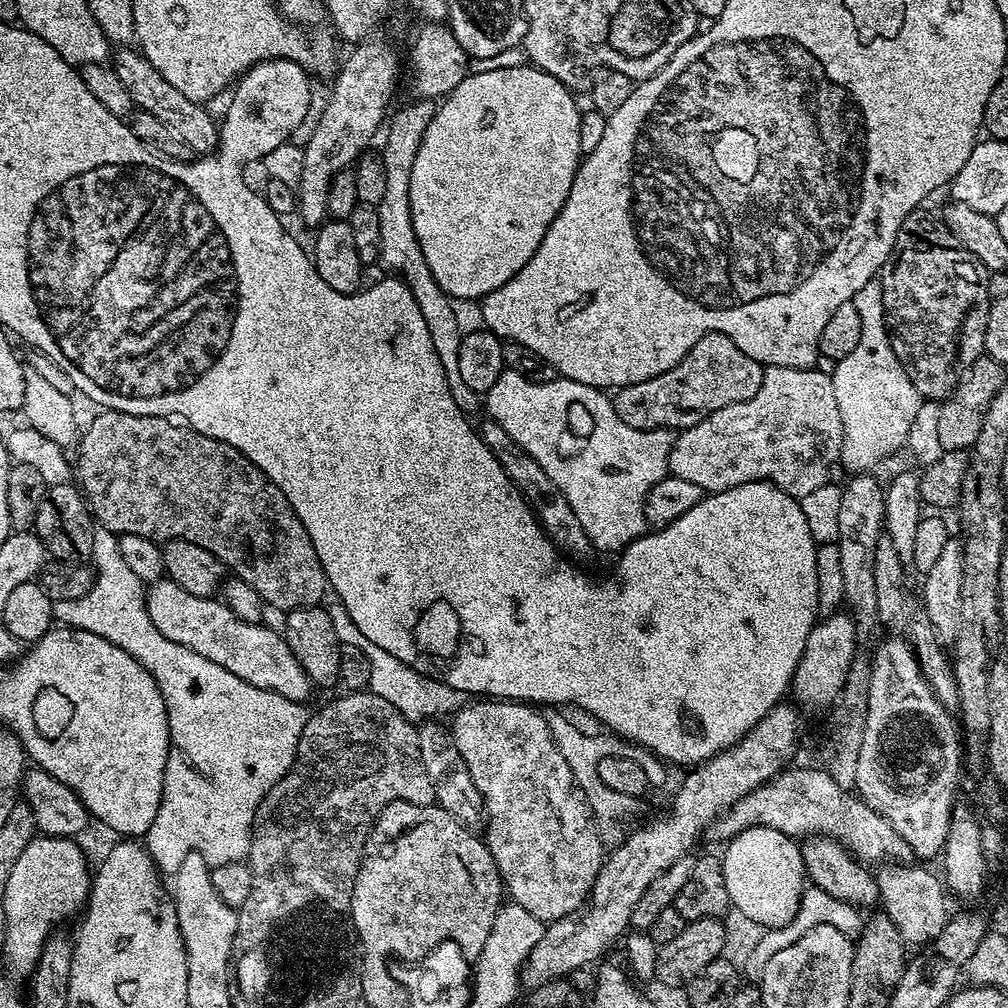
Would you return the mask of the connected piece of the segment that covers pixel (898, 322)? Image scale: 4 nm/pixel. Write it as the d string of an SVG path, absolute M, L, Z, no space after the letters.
M920 214L905 218L898 230L898 238L894 238L894 246L888 260L878 273L882 286L882 306L884 322L888 325L888 336L892 340L894 354L902 362L910 382L918 390L925 401L943 402L956 388L964 371L984 355L984 339L986 338L986 314L990 303L988 296L989 273L950 234L950 230L939 219L923 220Z

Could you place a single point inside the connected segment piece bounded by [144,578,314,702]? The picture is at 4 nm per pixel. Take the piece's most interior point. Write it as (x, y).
(259, 655)

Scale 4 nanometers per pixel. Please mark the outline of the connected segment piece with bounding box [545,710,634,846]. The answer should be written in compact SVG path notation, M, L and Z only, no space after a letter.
M550 710L545 713L547 724L550 726L551 737L554 738L559 753L562 754L562 758L565 758L566 764L570 767L570 772L573 774L576 784L586 795L586 800L595 816L596 827L600 832L600 840L606 846L615 846L621 843L626 835L624 822L632 812L634 800L631 796L610 790L602 782L602 778L598 775L598 763L602 762L604 757L623 753L626 748L625 741L612 734L603 734L604 736L600 737L592 736L560 712L563 711Z

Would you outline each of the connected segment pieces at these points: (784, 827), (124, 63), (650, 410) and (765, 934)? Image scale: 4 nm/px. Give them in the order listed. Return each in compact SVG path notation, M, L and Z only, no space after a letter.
M785 767L774 779L743 796L728 809L727 813L717 817L707 829L707 837L727 842L748 828L765 827L777 829L779 833L784 833L795 840L804 840L813 835L833 837L862 862L869 862L868 860L882 862L886 859L906 862L913 857L911 849L898 832L860 797L840 787L825 769L792 767Z
M117 47L114 60L115 56L114 69L118 79L139 111L154 114L154 118L166 122L166 126L170 126L170 130L174 130L174 134L178 134L178 138L182 138L182 142L186 142L193 153L208 154L217 147L218 124L217 121L212 121L212 116L204 109L207 107L203 103L186 98L186 94L174 90L174 86L170 86L170 82L166 82L166 78L162 78L162 74L158 74L158 70L154 70L154 66L150 66L147 58L135 47Z
M711 332L698 338L698 342L690 346L690 354L686 354L678 366L666 370L666 374L615 389L612 405L626 426L634 426L638 430L692 428L734 402L754 398L754 394L758 394L758 386L762 386L764 370L765 365L750 358L750 354L742 354L729 336Z
M807 885L803 894L800 896L798 914L782 927L765 929L760 934L762 936L751 946L744 958L744 964L742 963L743 977L749 983L759 983L759 980L764 977L767 962L770 962L771 958L774 958L774 955L778 954L779 951L786 950L787 947L798 942L801 935L808 933L814 926L832 926L836 930L841 931L842 934L846 934L848 940L855 942L855 940L862 936L864 922L865 917L863 913L853 907L852 904L834 898L832 894L828 894L828 892L816 885Z

